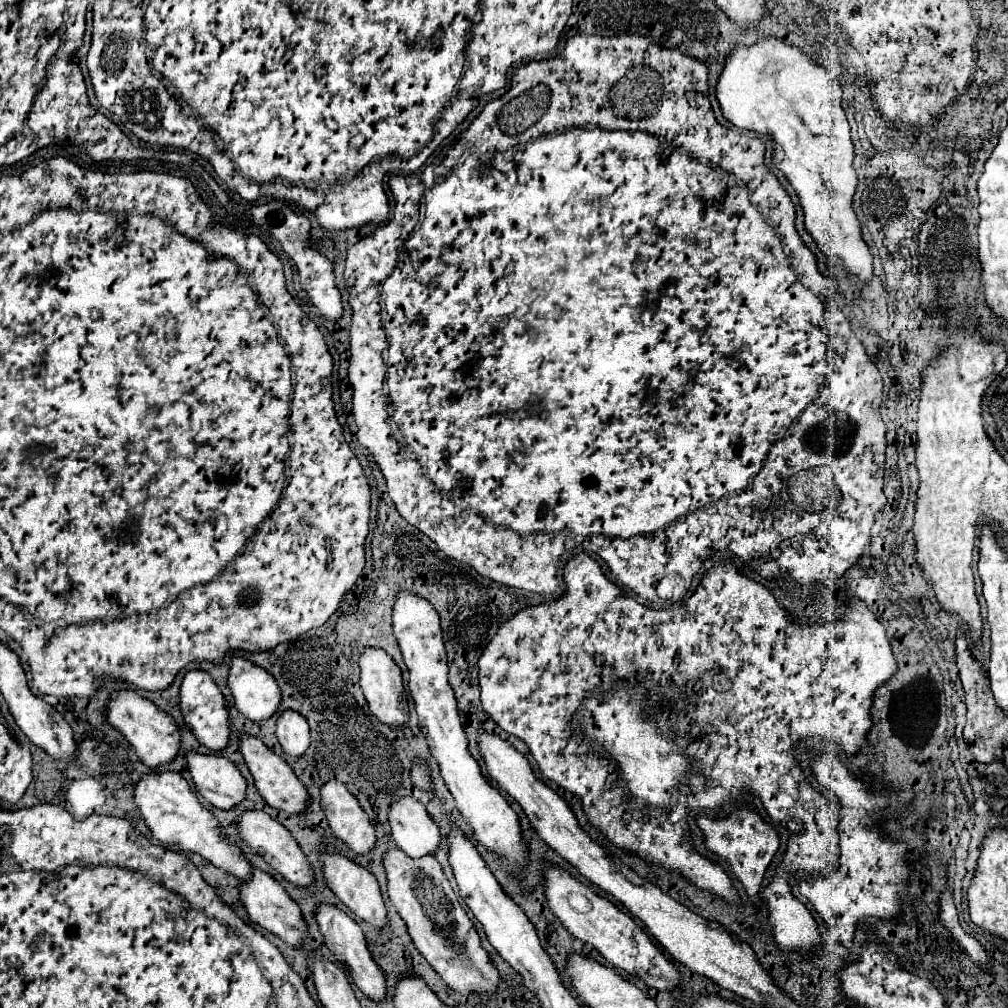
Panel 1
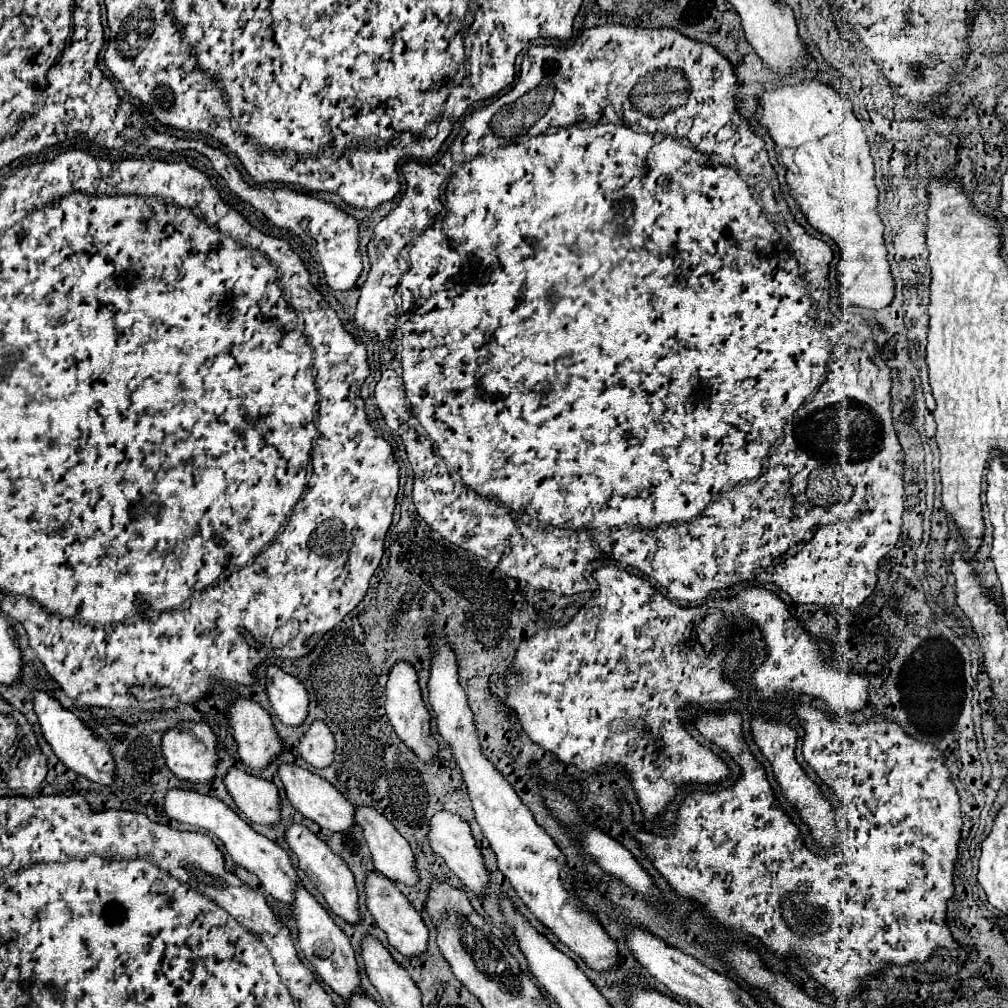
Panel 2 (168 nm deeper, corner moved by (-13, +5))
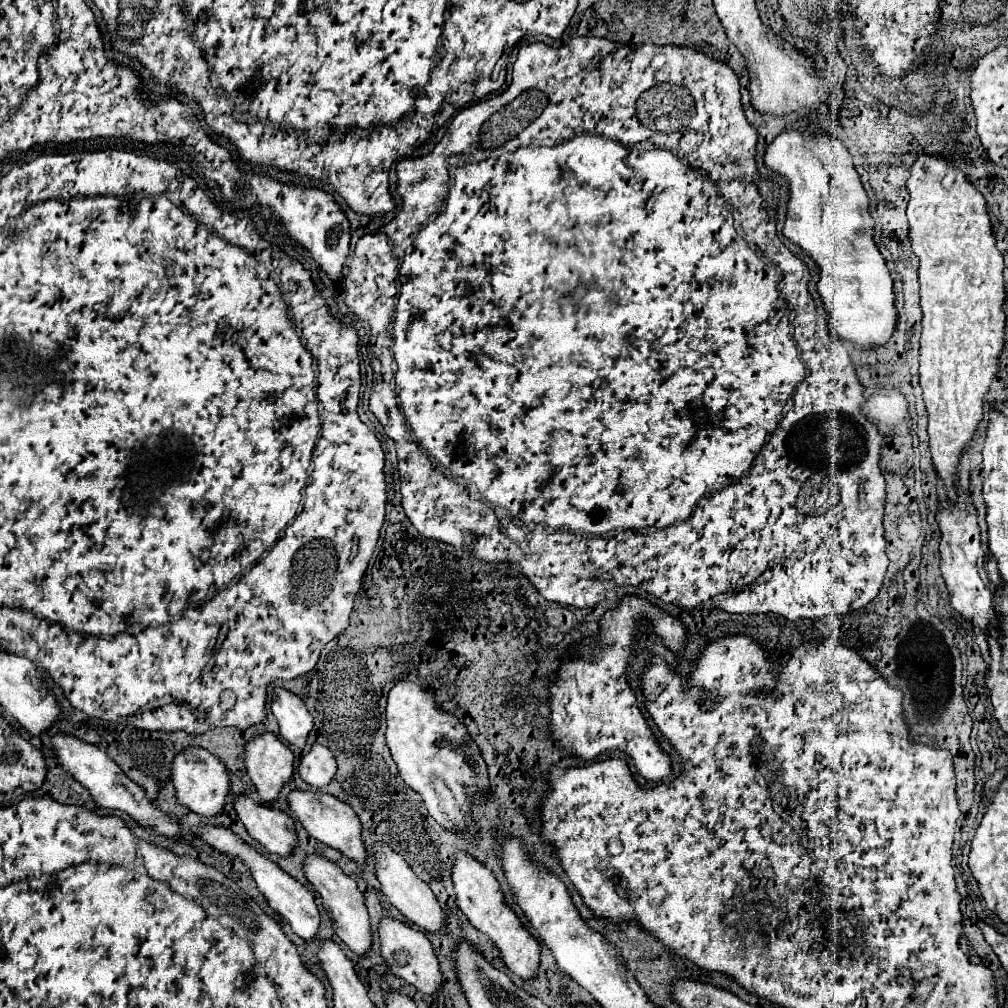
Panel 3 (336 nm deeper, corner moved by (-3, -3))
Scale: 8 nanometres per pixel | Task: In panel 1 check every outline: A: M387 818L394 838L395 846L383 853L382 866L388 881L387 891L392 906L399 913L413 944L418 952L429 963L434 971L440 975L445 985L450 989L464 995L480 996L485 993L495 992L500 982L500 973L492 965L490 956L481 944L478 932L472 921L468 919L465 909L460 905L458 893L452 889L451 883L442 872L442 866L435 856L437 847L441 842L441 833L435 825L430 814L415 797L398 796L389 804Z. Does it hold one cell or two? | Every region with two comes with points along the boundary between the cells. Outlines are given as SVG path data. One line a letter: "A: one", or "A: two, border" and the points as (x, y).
A: two, border (395, 846), (398, 846), (413, 857), (426, 853), (434, 854)

